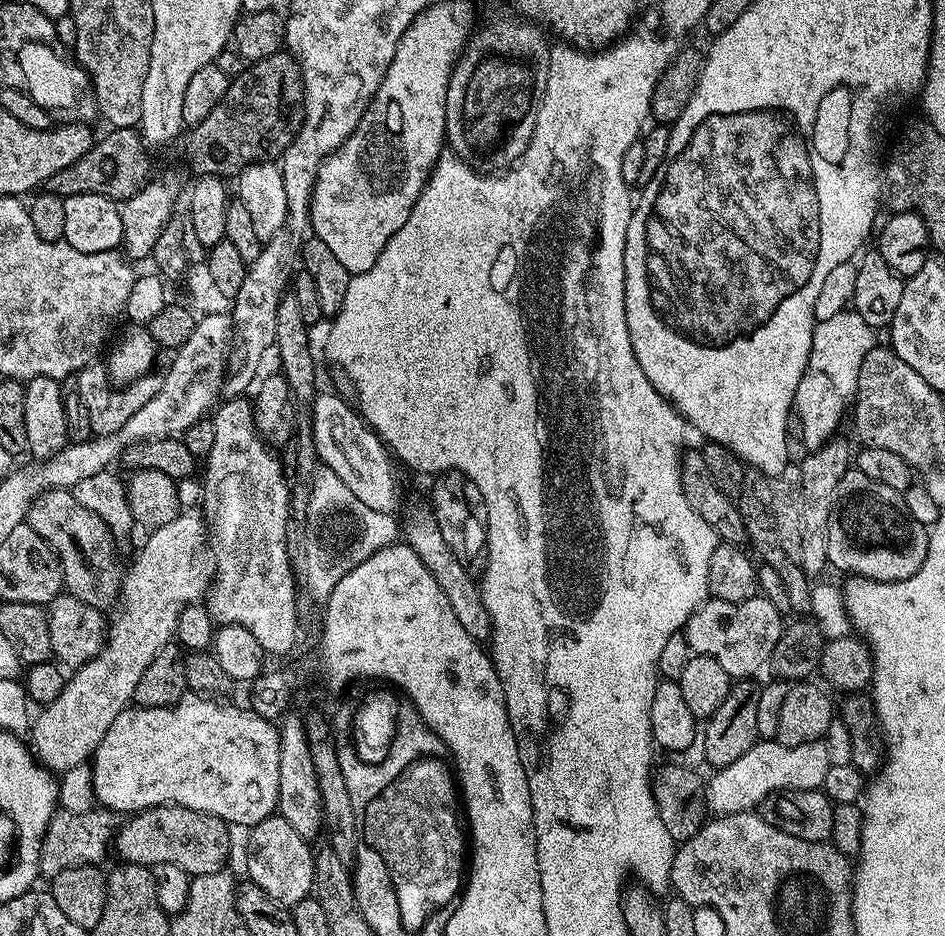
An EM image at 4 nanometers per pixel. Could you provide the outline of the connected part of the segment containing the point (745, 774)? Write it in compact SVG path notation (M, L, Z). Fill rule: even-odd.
M760 740L753 748L746 750L738 762L730 762L730 766L719 769L716 777L707 781L706 792L711 807L717 813L747 812L755 809L767 796L786 788L823 789L826 770L830 770L831 765L824 740L806 742L793 748L782 746L776 740Z

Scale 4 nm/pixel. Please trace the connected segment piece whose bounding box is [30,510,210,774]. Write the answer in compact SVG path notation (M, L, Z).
M181 511L174 518L174 522L166 522L166 526L151 529L147 536L148 541L141 546L136 561L129 566L128 572L126 568L123 573L118 589L120 605L107 621L106 639L100 652L92 660L87 660L81 668L75 669L65 679L62 694L58 694L54 702L43 705L39 709L40 717L31 721L31 747L44 767L53 773L69 772L74 766L85 763L95 753L106 730L110 730L110 722L114 722L114 718L118 718L118 714L122 714L133 703L138 682L142 682L142 674L146 674L146 666L154 662L154 658L163 648L173 643L180 611L185 605L199 601L209 587L210 549L199 511Z

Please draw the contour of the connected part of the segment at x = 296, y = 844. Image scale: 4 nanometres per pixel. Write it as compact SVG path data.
M279 814L267 816L262 822L251 825L249 832L252 833L248 836L247 879L253 884L262 886L262 890L266 890L266 894L270 894L270 898L274 898L279 904L291 906L309 899L315 882L316 858L313 845L304 840L302 834L298 834L298 830L294 830L294 826L290 826L290 822L286 822L286 818L282 818Z

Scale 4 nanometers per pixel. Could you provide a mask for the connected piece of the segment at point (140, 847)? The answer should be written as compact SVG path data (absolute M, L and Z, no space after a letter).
M158 804L154 808L143 809L131 817L128 825L121 827L114 840L115 851L120 851L119 859L130 864L146 864L159 866L173 864L182 866L189 877L202 874L214 874L225 867L228 860L228 851L232 848L232 836L229 825L219 820L214 814L206 814L198 810L183 808L177 804Z

